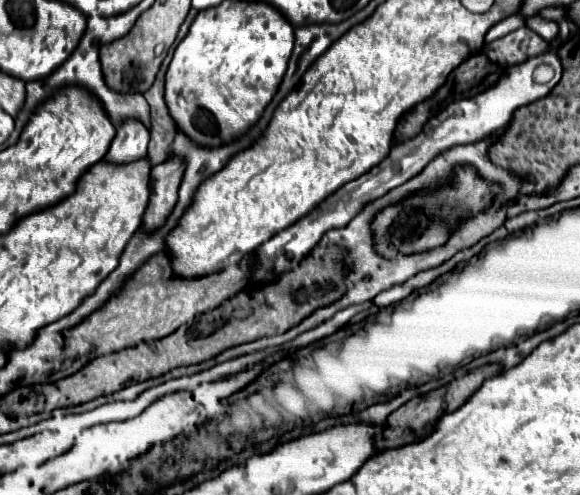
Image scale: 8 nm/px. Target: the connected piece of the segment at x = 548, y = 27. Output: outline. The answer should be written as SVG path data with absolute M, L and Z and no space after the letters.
M532 16L526 20L526 26L532 28L536 34L540 34L546 42L558 38L558 24L554 24L554 20L542 20L540 16Z

